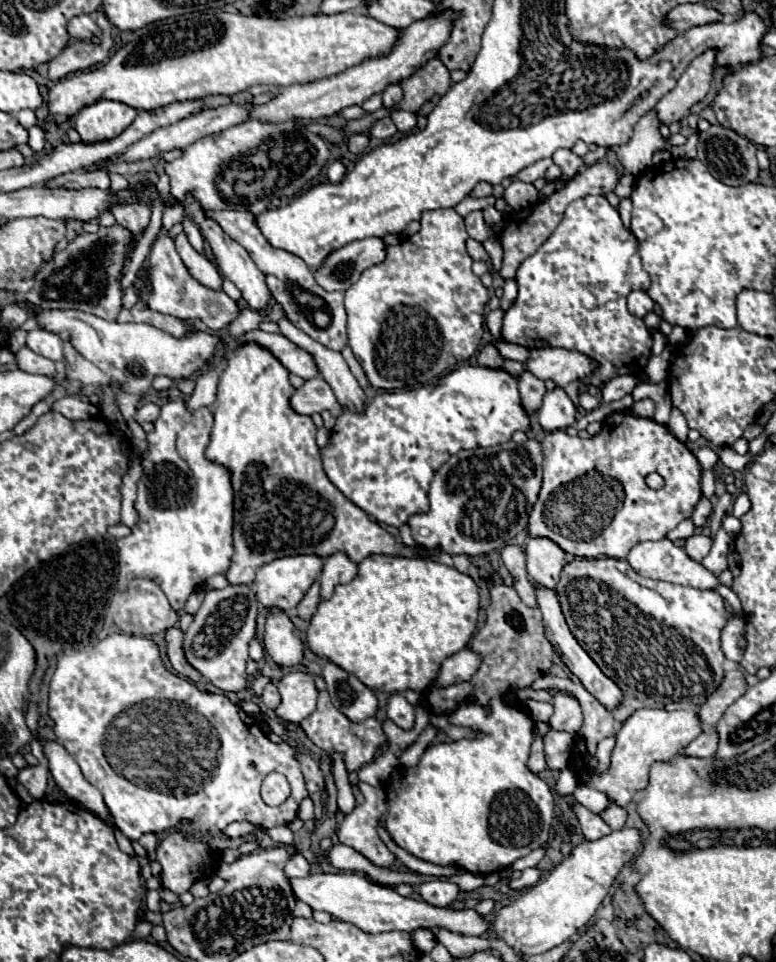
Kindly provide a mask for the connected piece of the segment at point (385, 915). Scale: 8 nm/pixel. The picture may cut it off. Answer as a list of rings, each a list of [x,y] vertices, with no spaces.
[[[309,873],[307,877],[289,879],[293,895],[307,903],[313,911],[325,911],[335,919],[357,925],[365,933],[385,931],[415,931],[429,927],[443,927],[461,935],[483,935],[489,923],[475,913],[475,909],[453,911],[449,907],[435,907],[425,901],[401,897],[393,887],[379,885],[355,873]]]

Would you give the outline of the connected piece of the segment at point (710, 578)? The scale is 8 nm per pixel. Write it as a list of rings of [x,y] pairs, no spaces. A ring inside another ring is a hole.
[[[667,537],[659,539],[659,541],[645,541],[641,545],[635,545],[631,549],[627,561],[641,577],[661,579],[661,581],[679,583],[679,585],[685,585],[685,587],[695,587],[695,589],[715,589],[719,585],[717,577],[711,571],[707,571],[701,563],[687,557],[687,553],[681,547],[673,545]]]

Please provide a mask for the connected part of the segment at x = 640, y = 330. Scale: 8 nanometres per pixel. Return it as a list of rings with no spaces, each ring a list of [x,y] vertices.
[[[589,195],[573,201],[563,221],[557,225],[553,235],[537,249],[535,255],[527,257],[517,269],[519,297],[513,307],[505,313],[503,319],[503,339],[523,347],[563,347],[571,351],[581,351],[595,361],[599,361],[599,373],[583,379],[581,391],[587,391],[587,385],[593,383],[603,387],[605,381],[617,375],[639,375],[641,363],[647,363],[651,357],[651,333],[647,331],[643,319],[633,317],[627,311],[627,295],[635,289],[649,289],[649,275],[641,265],[639,245],[631,229],[627,229],[619,217],[619,211],[603,197]]]

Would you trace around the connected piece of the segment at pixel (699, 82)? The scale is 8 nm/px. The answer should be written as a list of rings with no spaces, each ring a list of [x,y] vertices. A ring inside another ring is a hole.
[[[703,53],[701,57],[695,57],[689,65],[689,69],[679,77],[677,87],[671,89],[653,109],[657,113],[657,121],[671,125],[675,121],[681,121],[685,115],[689,115],[691,105],[699,103],[707,91],[711,89],[711,79],[715,71],[715,53]]]

